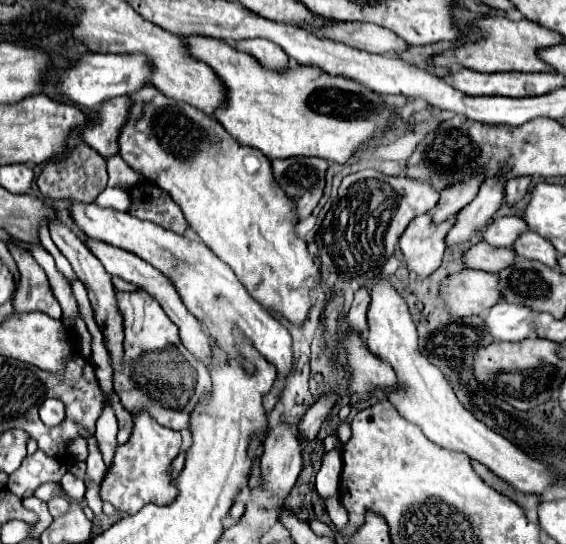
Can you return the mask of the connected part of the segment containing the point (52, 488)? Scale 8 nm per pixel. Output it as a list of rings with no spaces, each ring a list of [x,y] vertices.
[[[42,484],[42,486],[38,486],[38,488],[36,488],[34,496],[36,496],[36,498],[40,498],[40,500],[50,500],[56,492],[60,492],[62,496],[66,496],[66,494],[58,488],[58,484]]]

